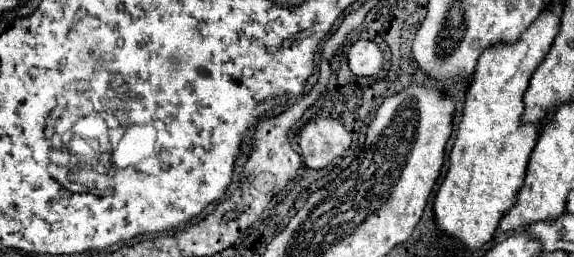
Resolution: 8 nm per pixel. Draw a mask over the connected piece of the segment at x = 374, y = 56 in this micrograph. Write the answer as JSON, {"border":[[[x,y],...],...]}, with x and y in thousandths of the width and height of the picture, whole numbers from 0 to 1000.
{"border":[[[625,156],[605,195],[608,272],[618,296],[657,296],[667,272],[667,210],[653,163]]]}

